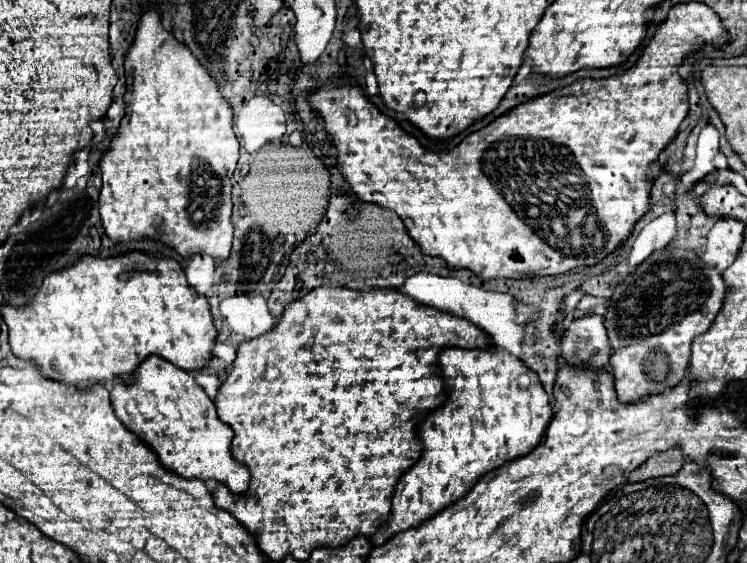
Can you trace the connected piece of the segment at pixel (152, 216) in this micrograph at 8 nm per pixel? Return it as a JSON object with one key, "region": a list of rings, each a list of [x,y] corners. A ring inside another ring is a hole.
{"region":[[[155,10],[145,12],[139,22],[135,42],[125,56],[125,72],[127,114],[121,120],[119,134],[101,160],[103,188],[99,214],[105,234],[115,244],[149,238],[167,244],[183,258],[207,254],[215,262],[225,262],[233,244],[231,176],[239,158],[231,106],[219,94],[215,80],[199,66],[199,60],[161,26]]]}

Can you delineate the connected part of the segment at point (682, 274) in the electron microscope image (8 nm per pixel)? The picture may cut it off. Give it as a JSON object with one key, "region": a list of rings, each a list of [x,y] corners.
{"region":[[[667,248],[663,252],[651,254],[621,284],[615,286],[603,318],[611,346],[609,366],[613,368],[615,390],[621,402],[633,404],[645,400],[651,394],[661,394],[665,388],[677,386],[687,376],[691,344],[699,334],[709,330],[719,308],[723,306],[725,292],[727,284],[723,282],[723,276],[717,268],[701,266],[701,256],[697,252],[677,248]]]}

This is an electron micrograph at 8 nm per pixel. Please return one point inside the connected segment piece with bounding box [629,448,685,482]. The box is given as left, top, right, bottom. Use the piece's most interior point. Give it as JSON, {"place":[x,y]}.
{"place":[669,462]}

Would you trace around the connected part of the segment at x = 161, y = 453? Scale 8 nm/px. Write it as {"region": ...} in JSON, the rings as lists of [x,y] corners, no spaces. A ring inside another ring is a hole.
{"region":[[[149,356],[135,372],[133,384],[125,386],[113,382],[111,404],[123,426],[133,432],[155,454],[159,464],[181,478],[217,480],[225,484],[233,494],[245,494],[249,490],[249,470],[245,464],[231,456],[231,426],[219,422],[213,400],[203,392],[195,378],[173,366],[171,362]]]}

